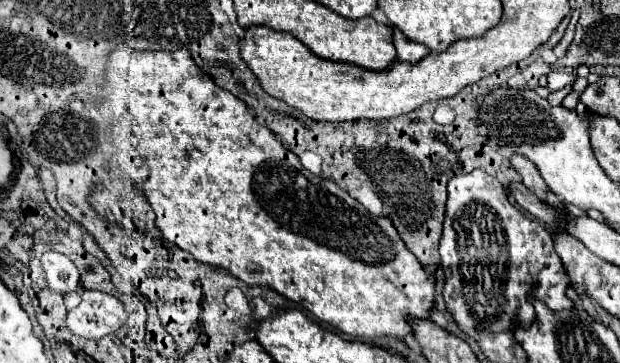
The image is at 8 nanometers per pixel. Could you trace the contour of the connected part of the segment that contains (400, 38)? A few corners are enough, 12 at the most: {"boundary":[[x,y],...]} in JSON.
{"boundary":[[397,28],[393,46],[403,62],[419,62],[431,50],[407,40]]}

